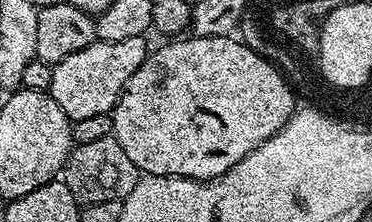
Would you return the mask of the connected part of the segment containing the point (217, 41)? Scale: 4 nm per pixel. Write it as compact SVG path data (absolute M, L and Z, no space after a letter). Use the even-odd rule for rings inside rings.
M182 36L159 50L151 49L144 64L132 72L115 104L112 137L143 175L155 178L194 178L208 182L226 174L244 156L264 144L294 115L291 83L274 63L234 36L199 38Z

